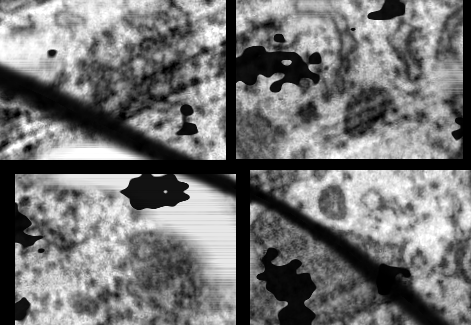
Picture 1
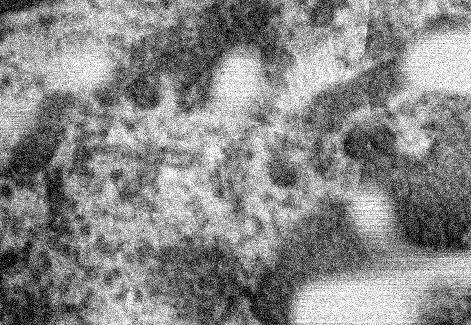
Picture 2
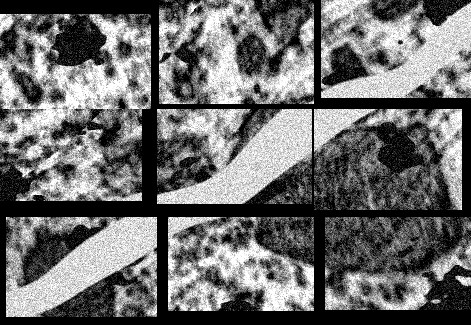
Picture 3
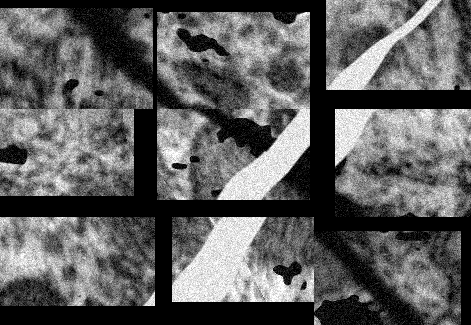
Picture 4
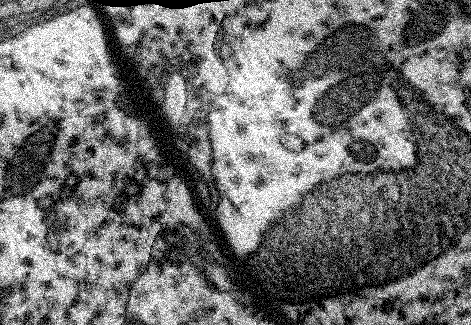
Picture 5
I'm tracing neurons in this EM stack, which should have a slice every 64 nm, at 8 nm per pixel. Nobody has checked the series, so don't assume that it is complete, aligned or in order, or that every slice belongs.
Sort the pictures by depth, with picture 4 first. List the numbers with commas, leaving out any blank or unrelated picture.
4, 1, 3, 2, 5

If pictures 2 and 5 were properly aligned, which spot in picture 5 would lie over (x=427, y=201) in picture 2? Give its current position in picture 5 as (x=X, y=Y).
(x=417, y=202)

